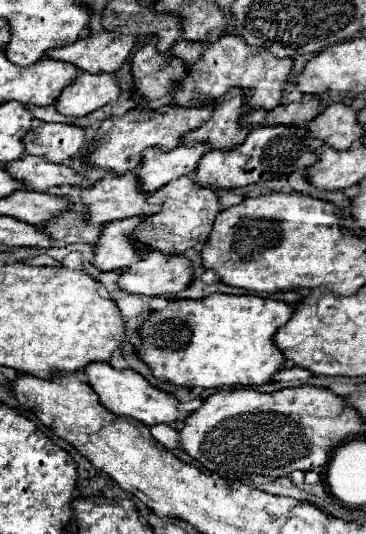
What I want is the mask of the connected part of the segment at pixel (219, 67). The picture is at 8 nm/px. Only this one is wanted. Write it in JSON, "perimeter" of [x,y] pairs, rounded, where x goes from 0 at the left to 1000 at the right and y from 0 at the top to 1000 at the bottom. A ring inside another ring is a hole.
{"perimeter":[[[607,66],[590,81],[514,81],[486,77],[470,84],[470,103],[492,107],[514,122],[514,144],[486,159],[475,178],[481,197],[541,200],[563,185],[596,185],[628,163],[661,163],[672,170],[678,197],[694,204],[749,204],[770,193],[770,174],[787,159],[798,110],[754,110],[721,88],[678,88],[650,66]]]}

